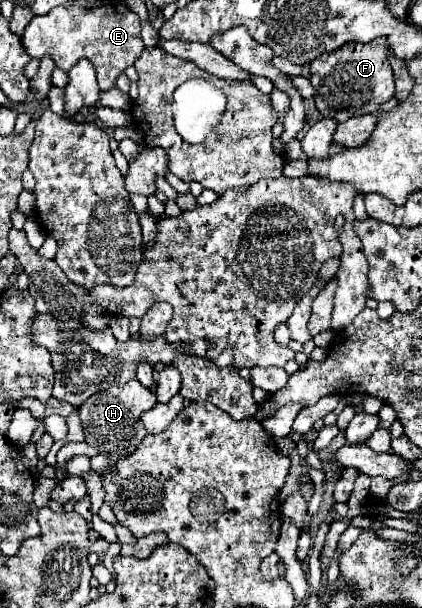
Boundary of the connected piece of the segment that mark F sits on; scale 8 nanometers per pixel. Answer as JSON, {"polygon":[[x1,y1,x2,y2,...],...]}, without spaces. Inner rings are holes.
{"polygon":[[385,38,369,44,347,44,333,54,321,54,311,68,311,84,315,88,315,106,323,116,333,116,337,122,345,122,353,116,373,114,379,106,393,98,393,70,389,64,389,42]]}

